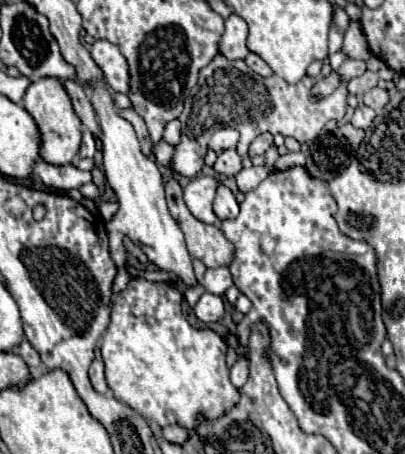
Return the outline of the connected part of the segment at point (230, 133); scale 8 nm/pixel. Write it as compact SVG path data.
M221 128L217 132L213 132L211 140L209 140L209 148L215 150L217 154L227 150L227 148L235 148L239 142L239 132L233 128Z

